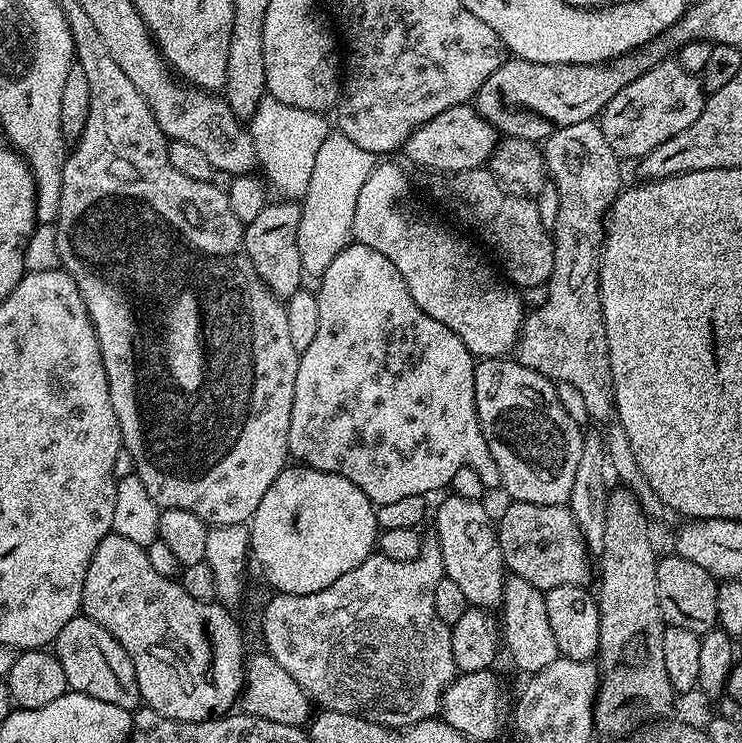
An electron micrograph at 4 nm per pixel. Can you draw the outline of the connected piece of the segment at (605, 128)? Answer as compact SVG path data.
M669 58L634 78L630 86L622 86L600 113L598 123L617 156L639 158L674 138L674 134L682 134L682 130L689 128L694 118L702 114L705 99L699 75L687 72L679 59Z

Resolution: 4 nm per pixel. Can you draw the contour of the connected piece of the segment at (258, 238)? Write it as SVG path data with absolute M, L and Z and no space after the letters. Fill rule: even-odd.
M277 199L264 205L262 214L254 218L254 222L244 225L244 245L246 254L260 276L260 281L281 298L295 294L305 283L306 273L302 266L302 258L298 254L298 222L300 221L300 204Z

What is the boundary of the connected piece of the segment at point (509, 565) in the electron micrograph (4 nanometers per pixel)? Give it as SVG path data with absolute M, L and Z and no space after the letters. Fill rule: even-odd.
M517 500L509 503L509 508L498 516L496 537L502 550L504 567L518 578L526 578L530 586L549 592L554 586L584 586L588 580L588 559L590 553L584 544L582 534L572 517L572 511L563 504L535 504Z

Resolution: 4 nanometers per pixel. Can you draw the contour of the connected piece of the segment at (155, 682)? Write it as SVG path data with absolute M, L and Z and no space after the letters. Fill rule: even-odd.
M111 531L106 538L102 538L102 542L98 542L98 550L94 550L94 558L90 558L90 566L86 570L86 582L82 586L82 612L94 622L98 622L98 626L105 628L124 647L126 654L130 654L134 662L134 674L138 678L141 701L158 714L171 720L193 724L231 713L237 707L240 693L244 690L244 665L246 663L246 641L241 621L236 621L228 613L231 611L219 602L198 602L198 598L190 598L190 594L186 594L186 590L180 585L179 579L171 580L158 574L158 570L150 566L150 558L146 549L130 542L130 538L122 538L116 532Z

